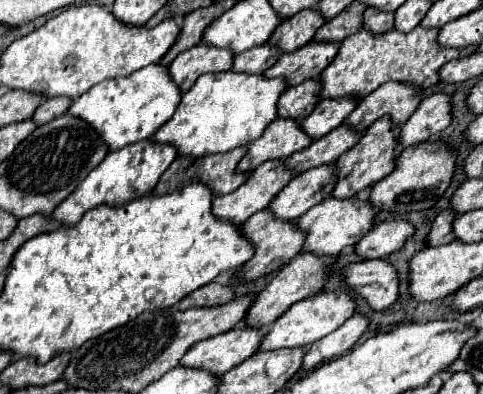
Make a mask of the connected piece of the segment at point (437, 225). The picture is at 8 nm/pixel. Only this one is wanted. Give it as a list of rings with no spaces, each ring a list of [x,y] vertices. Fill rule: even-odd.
[[[451,211],[439,213],[435,217],[435,221],[431,223],[431,229],[427,233],[425,245],[427,247],[437,247],[437,245],[453,241],[453,235],[451,235],[451,223],[453,223],[453,219],[455,219],[455,213],[451,213]]]

